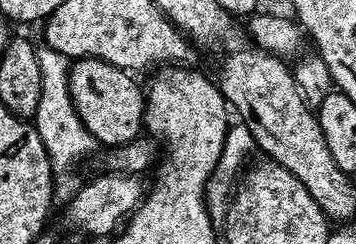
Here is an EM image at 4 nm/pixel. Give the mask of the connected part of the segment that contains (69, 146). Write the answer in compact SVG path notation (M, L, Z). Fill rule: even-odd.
M44 46L38 47L39 75L43 82L39 85L39 106L35 106L32 125L36 128L39 138L43 138L43 146L49 155L53 171L53 198L58 205L68 206L81 189L83 176L77 172L81 160L85 160L99 148L96 138L83 126L79 114L73 105L69 93L70 57L59 54Z

